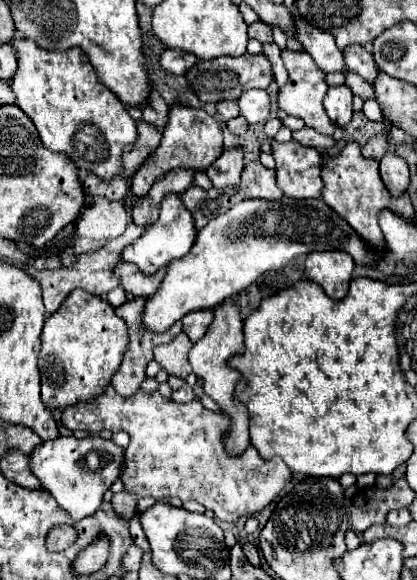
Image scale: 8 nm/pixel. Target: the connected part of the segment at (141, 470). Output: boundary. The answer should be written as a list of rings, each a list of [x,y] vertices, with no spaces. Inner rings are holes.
[[[108,384],[108,388],[100,394],[100,406],[96,400],[86,400],[74,404],[72,408],[64,408],[62,426],[70,430],[90,430],[90,432],[100,430],[128,432],[130,446],[126,448],[126,470],[120,476],[128,492],[136,494],[138,498],[152,496],[154,500],[166,500],[170,496],[176,496],[182,502],[196,500],[202,506],[206,506],[206,510],[212,510],[214,516],[222,522],[236,522],[240,516],[252,516],[264,510],[278,496],[278,492],[292,480],[290,468],[280,458],[262,460],[256,448],[252,446],[248,446],[240,456],[230,456],[224,446],[224,438],[228,436],[230,430],[230,420],[224,412],[210,412],[200,404],[200,400],[192,400],[188,404],[166,400],[160,396],[158,390],[152,394],[140,390],[134,396],[124,398],[118,392],[114,392],[112,384]]]

